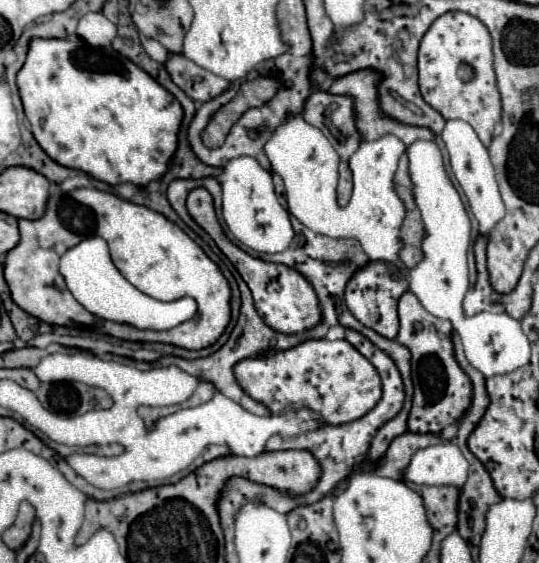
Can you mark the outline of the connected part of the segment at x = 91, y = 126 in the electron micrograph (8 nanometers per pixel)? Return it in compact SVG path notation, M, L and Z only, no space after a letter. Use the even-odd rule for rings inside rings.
M31 39L27 59L17 73L17 87L41 149L59 165L85 171L109 185L147 185L159 179L175 153L183 109L151 75L127 57L105 47L91 47L83 39Z

